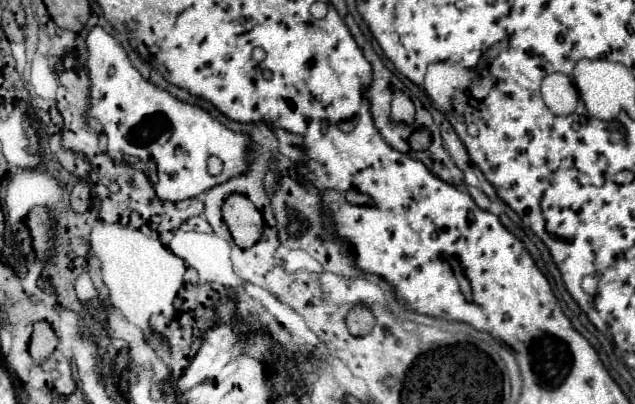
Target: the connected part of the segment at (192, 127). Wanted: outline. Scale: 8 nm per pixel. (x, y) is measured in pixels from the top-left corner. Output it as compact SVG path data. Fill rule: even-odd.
M94 27L88 33L86 45L88 73L92 81L88 115L96 117L104 125L104 133L108 137L108 155L114 161L124 161L126 157L136 155L140 157L136 165L144 167L150 155L156 159L158 183L154 185L154 191L162 201L184 201L198 197L214 185L248 173L248 153L252 149L252 139L248 135L224 127L202 107L184 103L166 89L146 81L132 67L122 45L102 27ZM208 155L216 155L224 163L224 169L218 177L206 173Z

